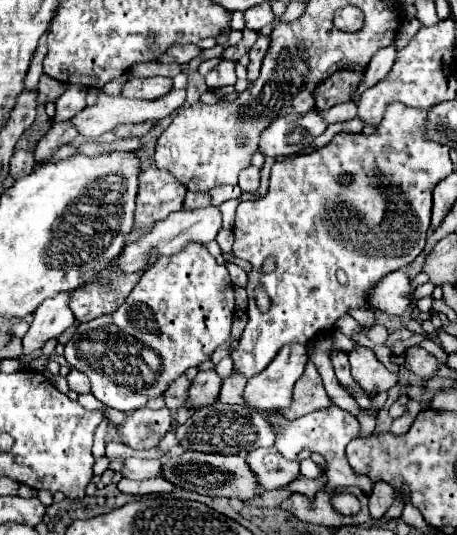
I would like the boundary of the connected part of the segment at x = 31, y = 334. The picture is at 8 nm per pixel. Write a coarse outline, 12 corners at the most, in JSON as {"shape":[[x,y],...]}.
{"shape":[[72,292],[44,300],[22,338],[26,356],[74,324]]}

